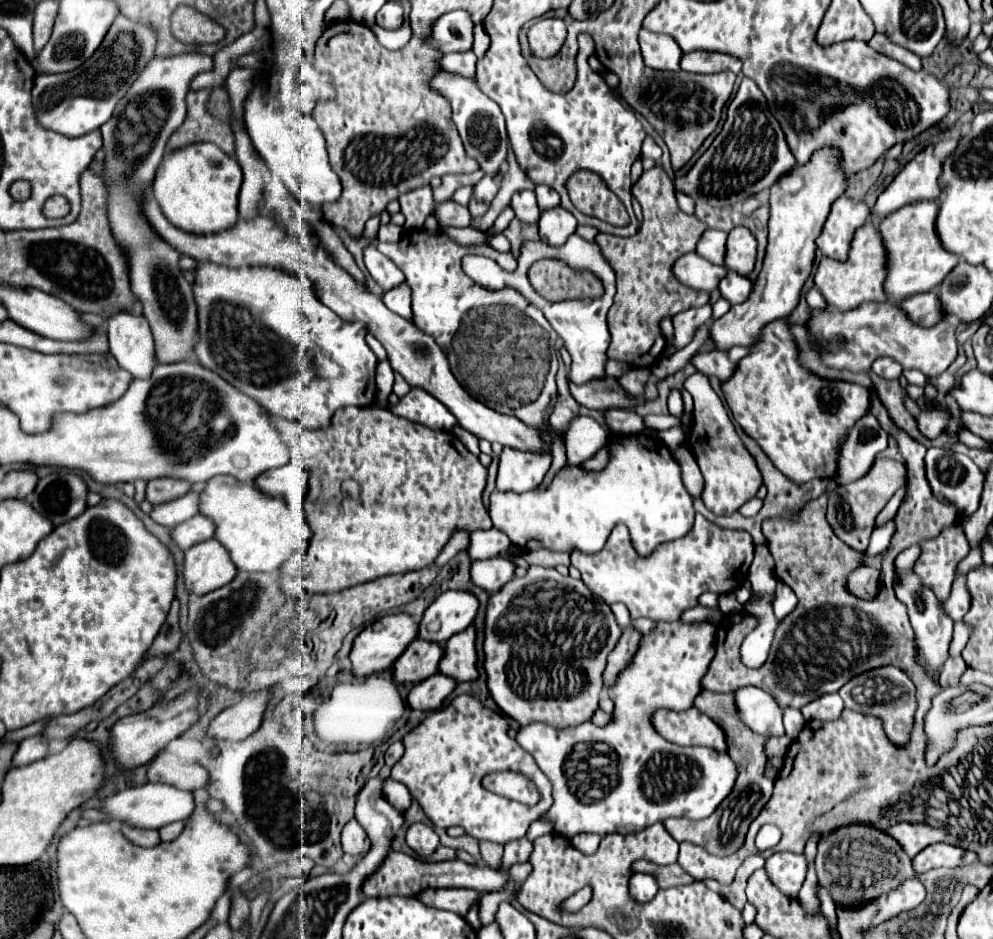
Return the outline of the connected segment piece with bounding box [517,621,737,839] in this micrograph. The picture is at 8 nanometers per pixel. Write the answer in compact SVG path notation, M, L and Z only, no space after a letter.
M659 623L659 627L645 635L633 663L617 677L617 683L609 689L609 697L615 703L615 713L605 727L581 723L575 727L557 729L549 723L533 721L517 733L517 743L533 755L539 769L549 777L553 785L553 805L543 815L553 825L553 831L565 839L573 839L579 833L637 833L645 827L663 821L667 817L705 819L717 805L731 793L737 781L737 767L725 751L709 747L679 747L665 741L653 727L653 713L657 709L683 711L693 706L695 697L703 691L701 679L715 655L715 627L709 623Z

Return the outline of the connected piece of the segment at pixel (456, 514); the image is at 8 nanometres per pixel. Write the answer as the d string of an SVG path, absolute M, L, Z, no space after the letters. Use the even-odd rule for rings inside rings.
M343 407L343 409L337 409L333 417L331 417L331 423L329 423L327 427L323 427L323 429L307 429L307 427L303 427L303 425L297 423L297 421L281 419L281 417L271 417L271 423L273 423L273 427L279 431L279 435L281 435L283 443L287 445L287 449L297 449L297 451L299 451L299 455L303 457L303 461L305 461L305 465L307 465L307 475L309 475L309 489L307 489L307 499L305 499L305 513L309 515L309 517L307 517L307 523L309 523L311 533L313 533L313 535L311 535L311 541L309 541L309 549L307 549L303 555L301 555L301 553L293 553L293 555L281 565L281 569L279 569L279 581L277 581L279 589L281 589L287 597L291 597L291 599L295 599L295 601L301 599L299 587L301 587L307 595L315 595L315 593L337 593L337 591L341 591L341 589L347 589L347 587L353 587L353 585L361 585L361 583L379 579L379 577L383 577L383 575L397 575L397 573L419 571L419 569L429 567L429 565L435 563L435 559L439 557L439 553L443 551L443 547L447 545L447 541L451 539L451 535L453 535L455 531L461 531L461 529L463 529L463 531L471 531L471 529L491 529L491 527L493 527L493 525L491 525L491 519L489 519L489 513L487 513L487 509L485 509L485 505L483 505L483 501L481 501L481 493L483 493L483 489L485 489L485 479L487 479L487 469L479 463L479 459L477 459L473 453L467 453L467 449L463 447L463 443L461 443L453 433L433 431L433 429L423 427L423 425L419 425L419 423L411 423L411 421L407 421L407 419L401 419L401 417L393 415L389 409L375 409L375 407ZM347 481L355 481L355 483L357 483L357 489L355 489L353 493L347 493L347 489L345 489L345 483L347 483Z

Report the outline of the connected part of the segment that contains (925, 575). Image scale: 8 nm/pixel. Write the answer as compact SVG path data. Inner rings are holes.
M963 521L945 527L937 537L919 541L921 553L913 565L913 573L939 599L947 599L955 579L955 565L967 555L969 541L963 531Z

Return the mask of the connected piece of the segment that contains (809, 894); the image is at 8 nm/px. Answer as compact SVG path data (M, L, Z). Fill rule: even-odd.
M814 862L808 865L807 879L805 879L797 899L799 899L799 903L807 915L819 915L821 913L821 903L817 897L817 876Z

